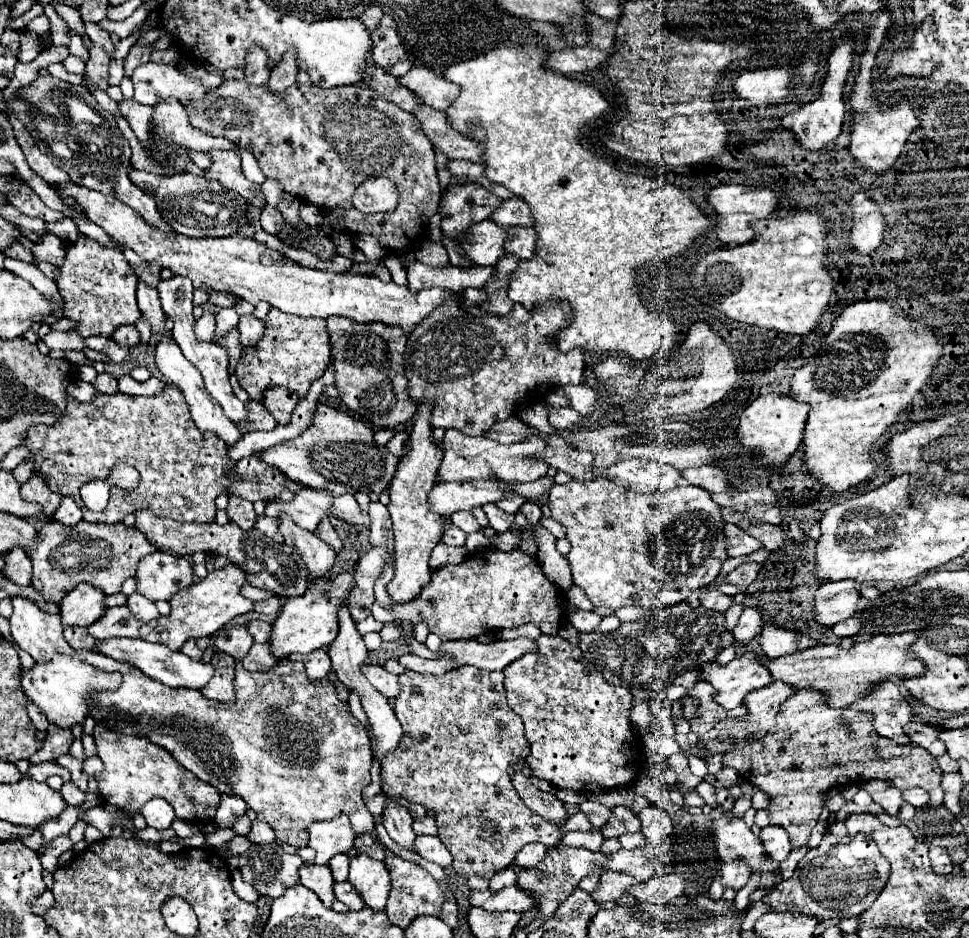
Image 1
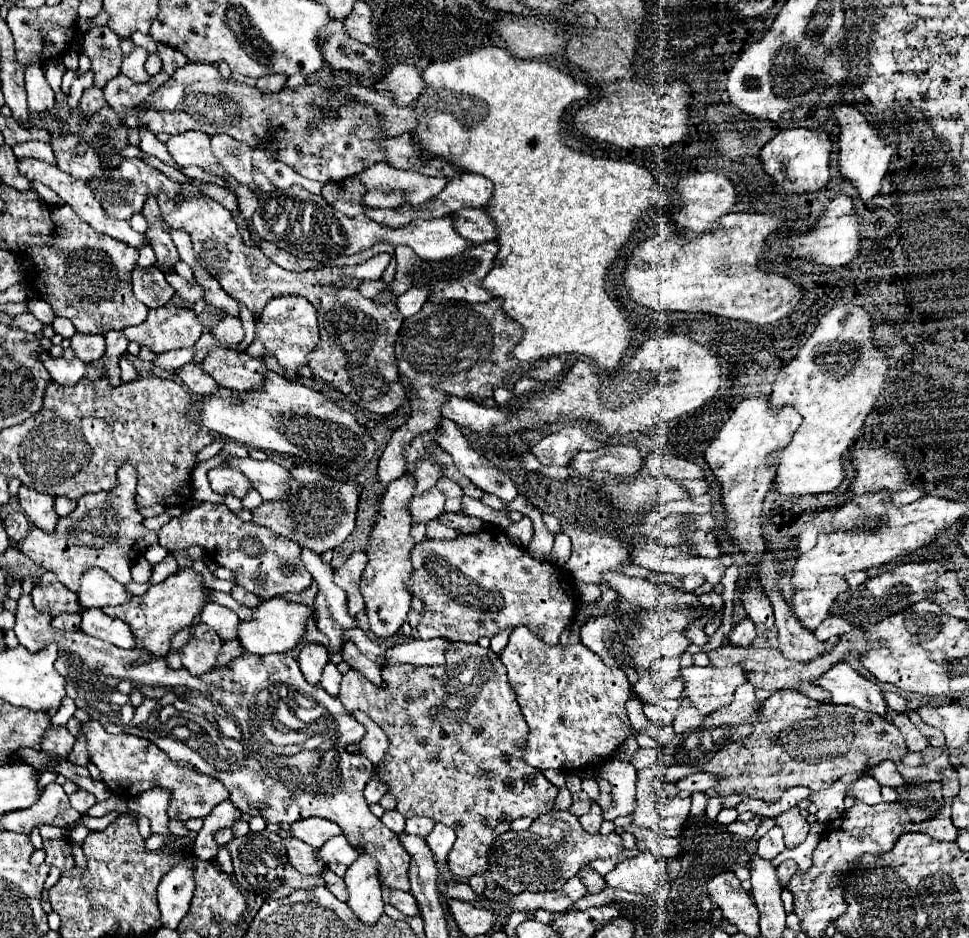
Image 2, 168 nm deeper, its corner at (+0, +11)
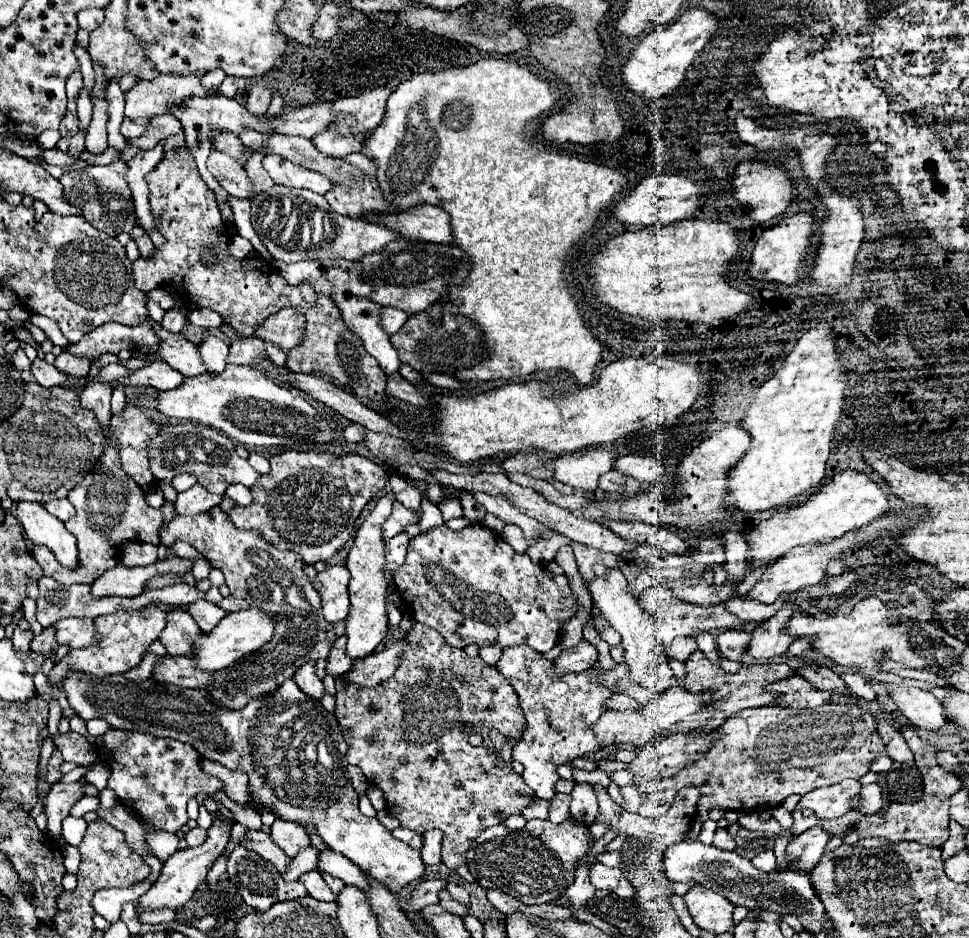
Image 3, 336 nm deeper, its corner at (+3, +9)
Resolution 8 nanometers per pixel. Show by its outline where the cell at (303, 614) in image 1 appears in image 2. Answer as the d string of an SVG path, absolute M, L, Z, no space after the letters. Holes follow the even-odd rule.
M271 598L255 608L253 622L241 622L239 642L249 654L279 654L293 650L307 632L307 622L315 618L315 608L307 604L289 602L283 598Z

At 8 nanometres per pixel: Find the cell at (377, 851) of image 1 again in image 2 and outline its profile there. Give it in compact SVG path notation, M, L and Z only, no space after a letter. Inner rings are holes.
M341 836L337 838L331 838L321 850L319 850L319 856L323 856L323 860L327 860L327 864L331 862L343 862L345 866L353 864L361 852L355 848L355 846L349 846L349 840Z

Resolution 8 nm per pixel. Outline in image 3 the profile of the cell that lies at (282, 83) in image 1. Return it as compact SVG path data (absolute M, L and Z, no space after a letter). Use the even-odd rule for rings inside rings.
M252 86L248 90L248 104L246 104L246 110L250 114L256 114L256 116L264 116L266 110L268 110L268 104L272 100L272 92L268 88L262 88L262 86Z

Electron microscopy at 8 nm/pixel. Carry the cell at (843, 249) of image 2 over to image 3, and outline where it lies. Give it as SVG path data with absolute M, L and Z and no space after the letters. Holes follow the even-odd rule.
M798 212L788 218L776 220L770 228L762 232L758 238L752 254L748 274L758 282L772 282L772 284L794 284L800 280L800 270L808 260L808 238L814 232L814 220L806 212Z

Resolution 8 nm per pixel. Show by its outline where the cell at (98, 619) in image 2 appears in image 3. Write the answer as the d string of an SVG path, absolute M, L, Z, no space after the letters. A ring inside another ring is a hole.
M64 618L54 624L58 646L86 648L98 642L94 632L94 620L90 618Z

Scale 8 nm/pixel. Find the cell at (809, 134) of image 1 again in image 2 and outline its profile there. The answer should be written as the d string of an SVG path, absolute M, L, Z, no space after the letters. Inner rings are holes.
M805 128L781 130L761 150L763 168L769 176L773 176L775 182L773 186L777 192L811 192L823 188L829 180L829 156L831 156L829 132L817 132Z

